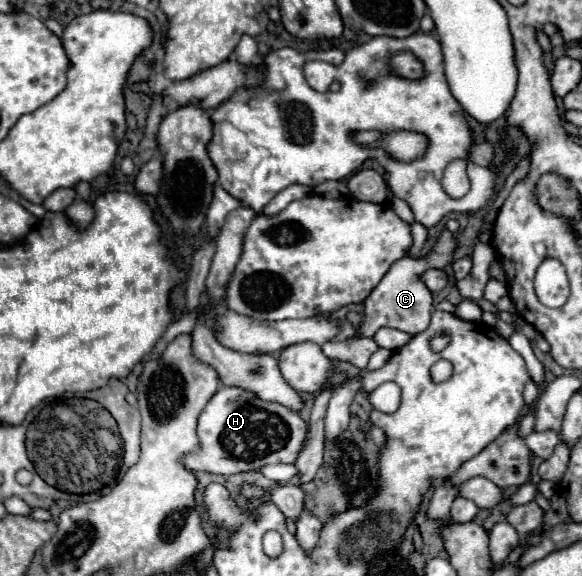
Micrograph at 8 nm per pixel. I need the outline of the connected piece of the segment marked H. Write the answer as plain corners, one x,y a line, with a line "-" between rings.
220,388
200,414
200,448
192,456
186,456
186,464
196,472
208,470
216,474
240,474
280,462
294,464
306,434
308,424
296,412
288,412
280,404
262,402
252,392
240,388

